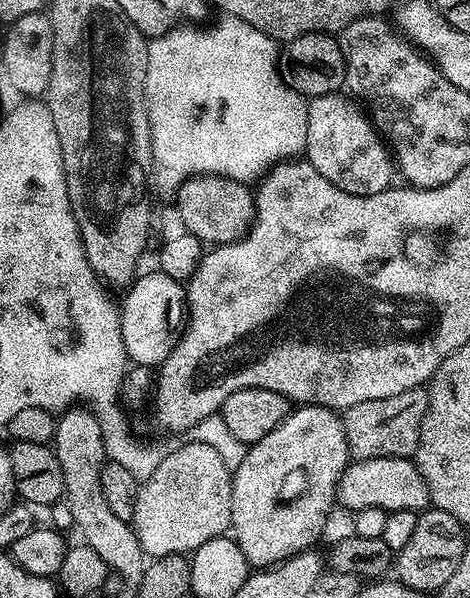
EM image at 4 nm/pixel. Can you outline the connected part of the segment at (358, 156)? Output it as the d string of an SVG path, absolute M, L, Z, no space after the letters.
M328 93L308 102L307 143L304 152L306 160L325 179L348 194L366 197L392 186L391 177L393 173L395 175L395 165L390 150L366 114L346 94Z

